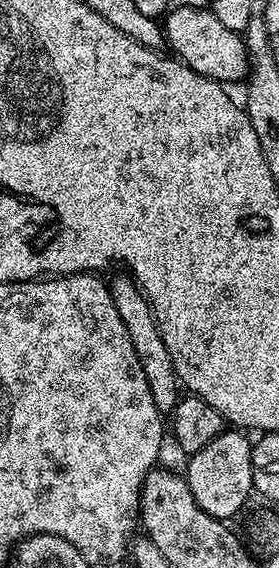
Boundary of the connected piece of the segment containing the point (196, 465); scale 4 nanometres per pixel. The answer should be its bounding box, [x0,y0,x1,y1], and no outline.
[183,431,253,522]

